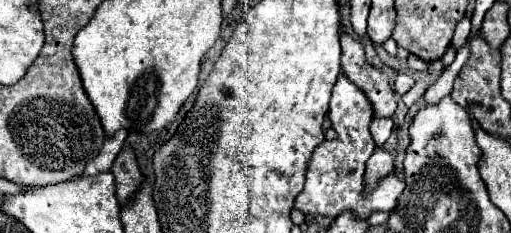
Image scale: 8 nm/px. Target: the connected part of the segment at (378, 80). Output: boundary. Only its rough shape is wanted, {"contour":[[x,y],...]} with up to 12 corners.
{"contour":[[342,34],[344,76],[366,94],[376,118],[396,112],[390,76]]}

